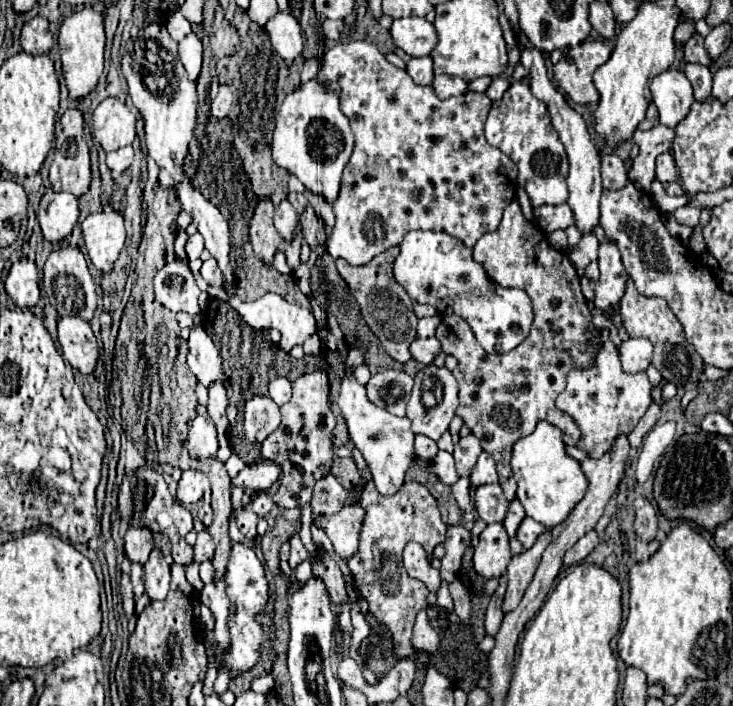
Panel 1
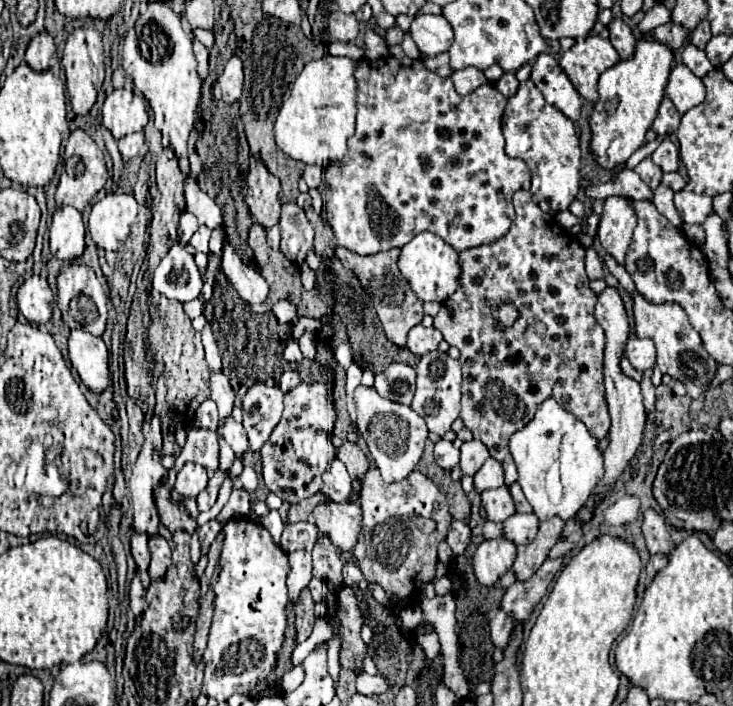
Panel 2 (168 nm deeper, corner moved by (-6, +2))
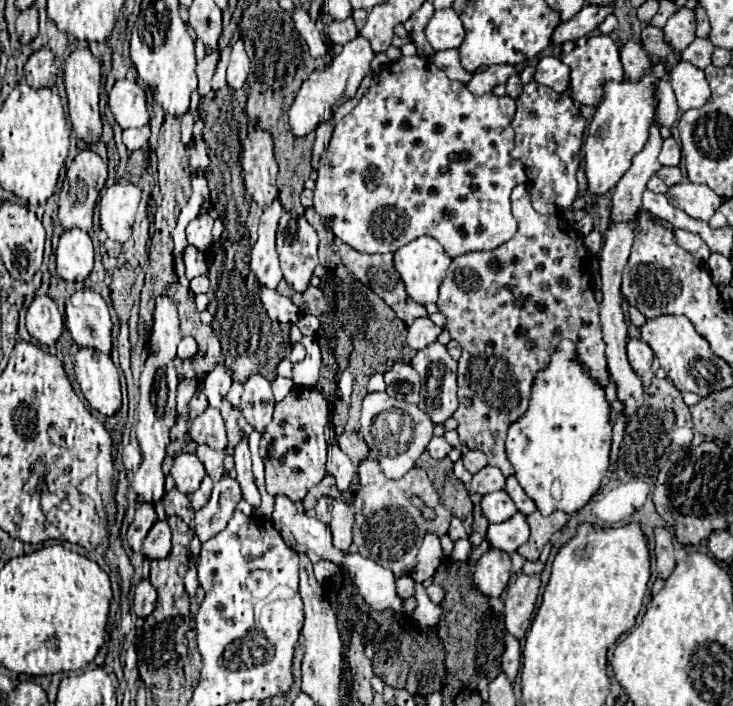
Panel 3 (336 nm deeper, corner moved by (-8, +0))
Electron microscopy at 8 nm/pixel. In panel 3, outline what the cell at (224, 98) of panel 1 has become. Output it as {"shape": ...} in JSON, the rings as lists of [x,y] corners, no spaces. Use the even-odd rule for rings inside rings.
{"shape":[[[236,40],[232,44],[232,58],[230,58],[230,64],[228,64],[228,86],[242,88],[246,78],[248,78],[248,72],[250,72],[248,54],[244,50],[242,40]]]}

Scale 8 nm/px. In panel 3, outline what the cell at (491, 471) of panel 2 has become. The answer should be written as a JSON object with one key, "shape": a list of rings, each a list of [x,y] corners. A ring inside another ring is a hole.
{"shape":[[[486,466],[482,468],[478,474],[474,474],[472,482],[468,484],[468,490],[470,492],[478,492],[478,494],[490,494],[490,492],[496,492],[496,490],[502,490],[504,488],[504,474],[500,472],[500,468],[494,468],[494,466]]]}

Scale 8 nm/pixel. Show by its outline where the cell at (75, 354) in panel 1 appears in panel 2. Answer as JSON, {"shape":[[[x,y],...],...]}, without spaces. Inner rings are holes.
{"shape":[[[72,330],[68,336],[68,352],[74,370],[78,372],[80,380],[92,390],[102,392],[108,386],[108,348],[102,338],[94,338],[94,334],[86,330]]]}

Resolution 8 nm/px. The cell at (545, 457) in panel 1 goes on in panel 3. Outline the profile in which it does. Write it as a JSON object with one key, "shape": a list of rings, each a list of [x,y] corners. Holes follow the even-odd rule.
{"shape":[[[562,340],[556,352],[550,356],[548,366],[536,372],[528,410],[508,428],[506,456],[514,466],[514,474],[524,492],[536,502],[538,510],[544,516],[552,514],[554,510],[564,510],[566,514],[572,514],[580,510],[602,486],[602,480],[610,466],[610,444],[610,404],[606,400],[604,386],[598,380],[592,380],[584,364],[580,364],[580,358],[576,356],[576,344],[572,344],[570,340]]]}

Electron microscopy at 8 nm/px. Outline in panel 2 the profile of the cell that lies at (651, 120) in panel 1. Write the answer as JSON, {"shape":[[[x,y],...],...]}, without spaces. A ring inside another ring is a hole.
{"shape":[[[664,96],[660,110],[658,110],[658,116],[652,122],[652,130],[656,134],[670,134],[678,128],[678,124],[680,124],[680,114],[674,110],[674,104],[670,102],[670,98]]]}

